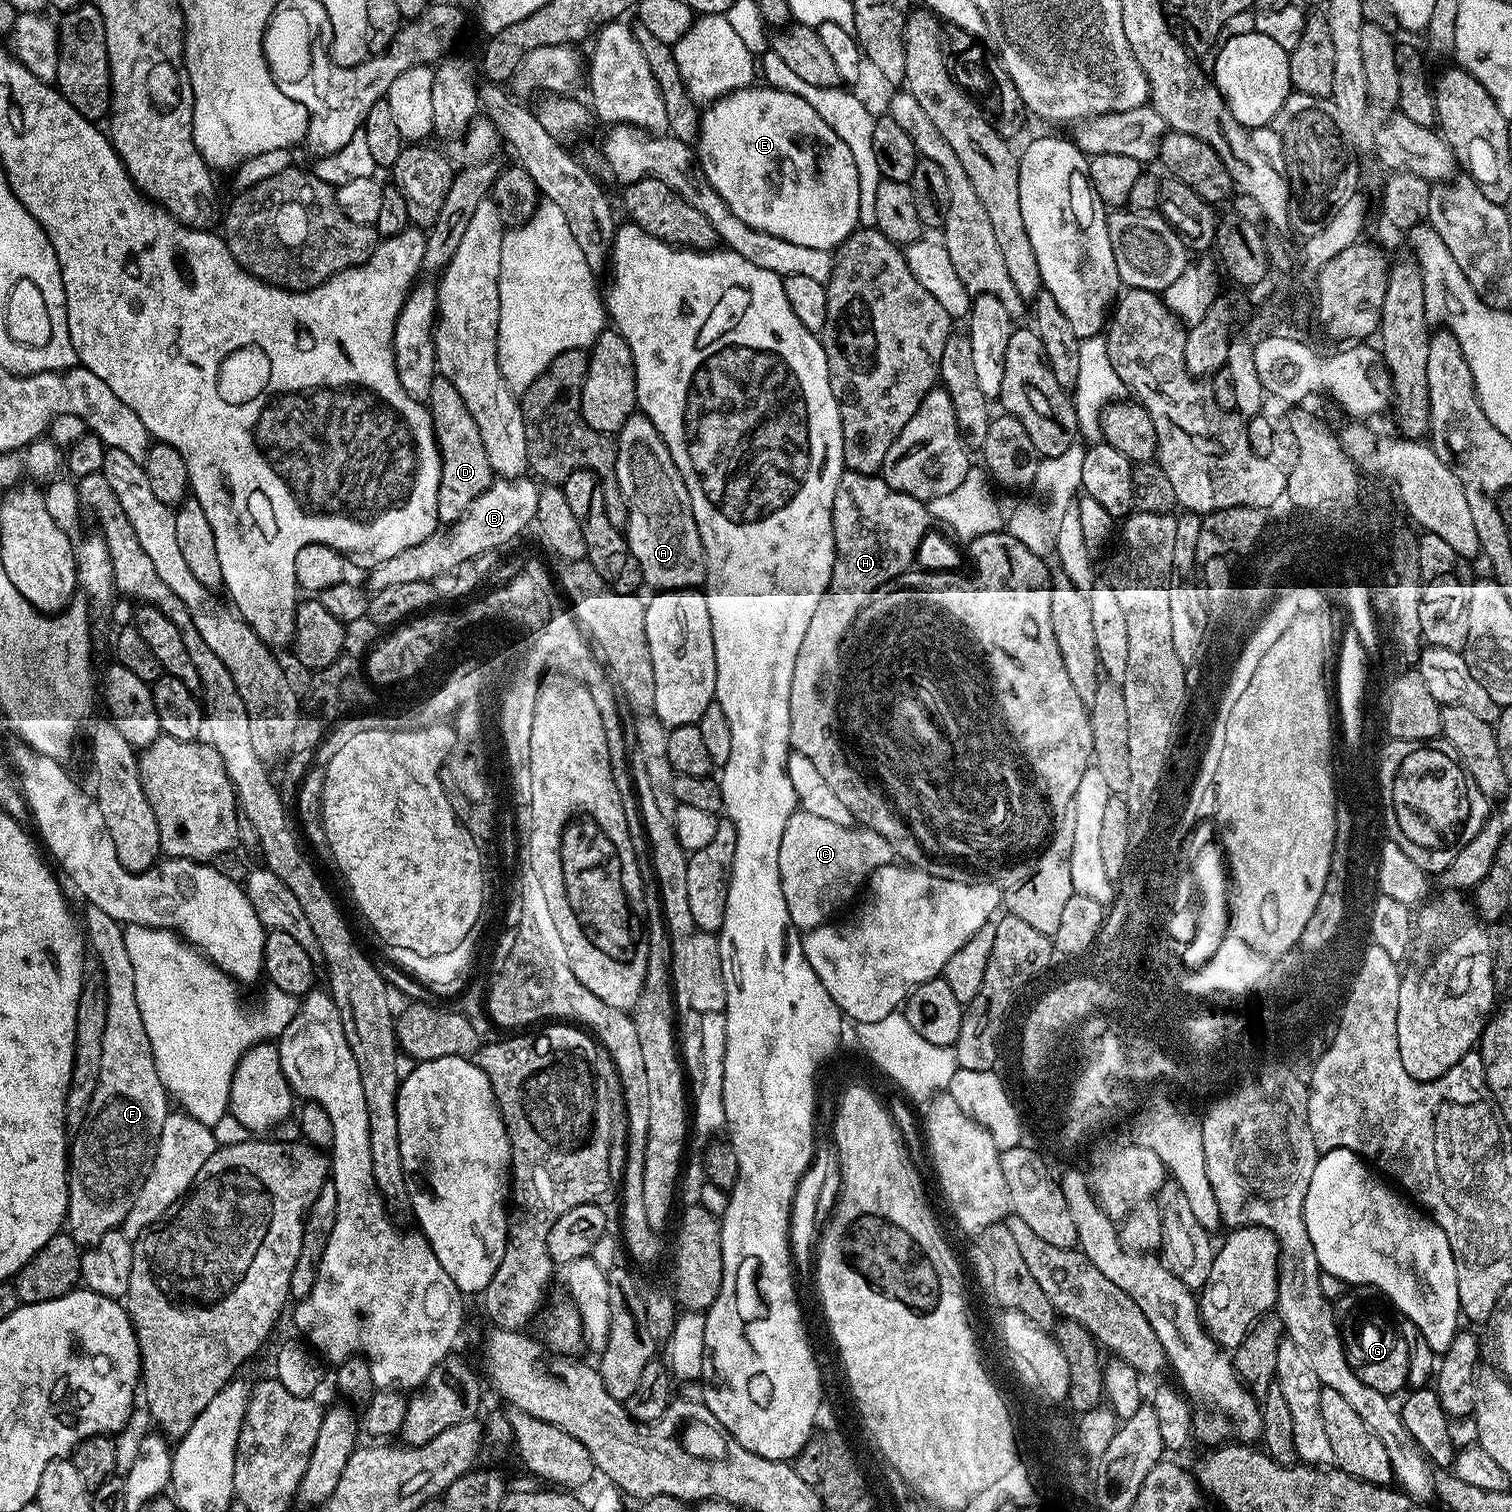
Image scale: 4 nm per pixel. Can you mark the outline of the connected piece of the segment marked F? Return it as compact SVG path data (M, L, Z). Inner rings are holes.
M88 904L82 912L82 927L87 940L92 948L96 951L96 956L100 959L99 971L106 982L106 998L108 999L108 1009L106 1010L106 1030L102 1034L102 1066L98 1070L98 1086L90 1098L90 1106L84 1111L84 1120L80 1127L75 1129L74 1135L70 1140L70 1155L68 1158L68 1214L66 1217L67 1235L74 1238L74 1242L81 1246L91 1246L101 1240L108 1232L117 1231L121 1227L127 1214L130 1212L130 1206L134 1204L135 1196L138 1194L140 1187L143 1186L144 1177L150 1171L152 1164L155 1162L156 1147L159 1144L159 1135L162 1134L162 1124L170 1113L170 1097L168 1091L164 1088L162 1078L158 1078L156 1069L156 1060L152 1057L152 1047L150 1038L146 1038L146 1026L142 1026L142 1010L138 1010L138 997L134 995L134 965L130 962L130 954L126 951L126 938L124 937L124 928L110 914L98 910L98 906Z

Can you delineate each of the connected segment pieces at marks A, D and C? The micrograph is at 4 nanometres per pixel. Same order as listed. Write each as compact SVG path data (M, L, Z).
M633 414L629 420L615 433L617 450L616 478L625 498L627 508L626 539L632 556L638 558L638 566L644 575L645 585L653 584L653 589L696 588L703 585L704 547L698 534L698 522L694 522L694 510L690 506L690 494L686 490L686 482L682 482L682 474L678 474L678 466L674 466L674 458L670 458L670 450L666 450L666 442L662 442L662 434L643 414Z
M437 375L432 383L430 397L432 425L436 444L440 447L440 485L438 486L438 521L441 525L452 524L489 488L494 479L494 469L490 458L486 458L486 446L482 446L482 434L474 414L466 410L462 394L458 394L454 382Z
M797 810L790 818L790 822L786 822L786 830L782 833L782 842L778 846L778 874L782 882L782 898L786 898L786 910L790 910L790 918L794 922L797 930L811 930L820 927L822 924L829 923L833 919L839 908L844 908L856 896L856 891L863 889L867 885L868 879L876 873L882 866L893 863L894 848L890 842L882 838L881 834L876 834L874 830L863 828L861 826L840 826L837 823L830 822L829 819L818 818L817 815L810 814L803 810Z

